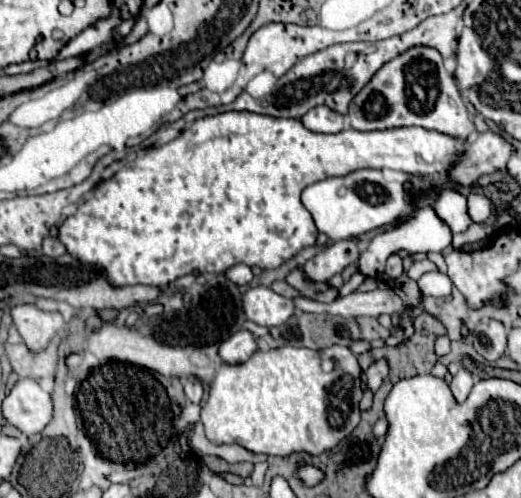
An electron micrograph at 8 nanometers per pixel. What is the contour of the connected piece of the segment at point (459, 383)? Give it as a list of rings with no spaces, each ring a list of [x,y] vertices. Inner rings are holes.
[[[460,369],[454,377],[452,377],[452,381],[450,381],[450,389],[454,391],[454,397],[458,399],[458,401],[462,401],[462,399],[466,399],[466,395],[470,393],[470,389],[472,389],[472,385],[474,385],[474,377],[472,377],[472,373],[468,371],[468,369]]]

